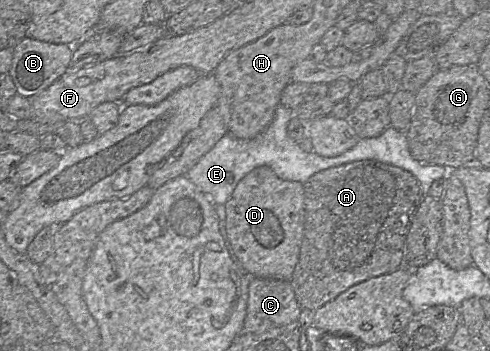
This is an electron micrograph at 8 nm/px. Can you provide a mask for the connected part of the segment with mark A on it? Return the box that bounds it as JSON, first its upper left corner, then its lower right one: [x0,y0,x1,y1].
[290,160,424,310]

